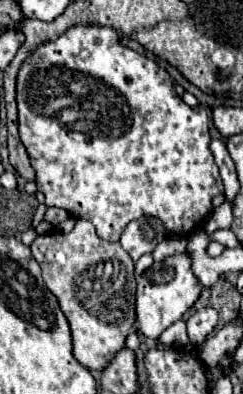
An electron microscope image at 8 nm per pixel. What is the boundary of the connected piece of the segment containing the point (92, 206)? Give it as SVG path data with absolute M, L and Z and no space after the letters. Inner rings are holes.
M73 26L69 28L63 36L59 36L55 42L45 42L41 44L21 66L19 76L17 76L17 106L19 106L19 136L23 146L27 148L31 156L31 166L35 168L37 174L37 188L45 196L47 206L59 206L65 208L69 214L75 218L85 218L93 222L97 228L97 234L103 240L117 242L121 238L121 232L125 230L125 224L129 220L135 220L139 216L155 216L163 220L167 232L179 234L179 232L193 232L195 226L201 224L201 220L207 220L211 210L213 210L213 196L223 194L223 184L219 176L219 168L213 160L209 142L209 114L207 110L199 104L195 108L187 106L175 92L175 84L171 76L167 74L165 68L159 68L153 60L137 54L135 50L121 46L119 44L119 34L113 28L103 28L103 26ZM65 110L65 120L63 122L49 122L49 118L55 118L57 112Z

